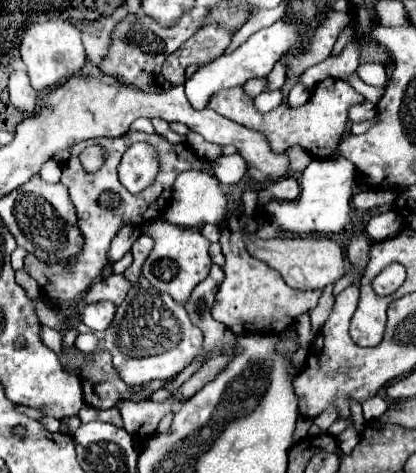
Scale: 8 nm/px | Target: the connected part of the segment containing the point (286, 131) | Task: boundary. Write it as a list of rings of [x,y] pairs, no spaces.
[[[326,78],[324,82],[316,84],[316,92],[310,96],[310,100],[296,110],[288,108],[286,104],[280,104],[268,114],[260,114],[258,110],[254,110],[252,98],[248,98],[242,88],[224,90],[224,94],[216,94],[216,98],[212,98],[210,102],[210,108],[220,112],[222,116],[234,118],[234,122],[242,122],[242,125],[249,129],[262,131],[274,152],[284,152],[290,146],[298,144],[304,150],[308,150],[314,158],[328,158],[336,152],[338,142],[346,130],[348,108],[352,104],[362,104],[362,102],[364,96],[358,94],[348,82]]]

